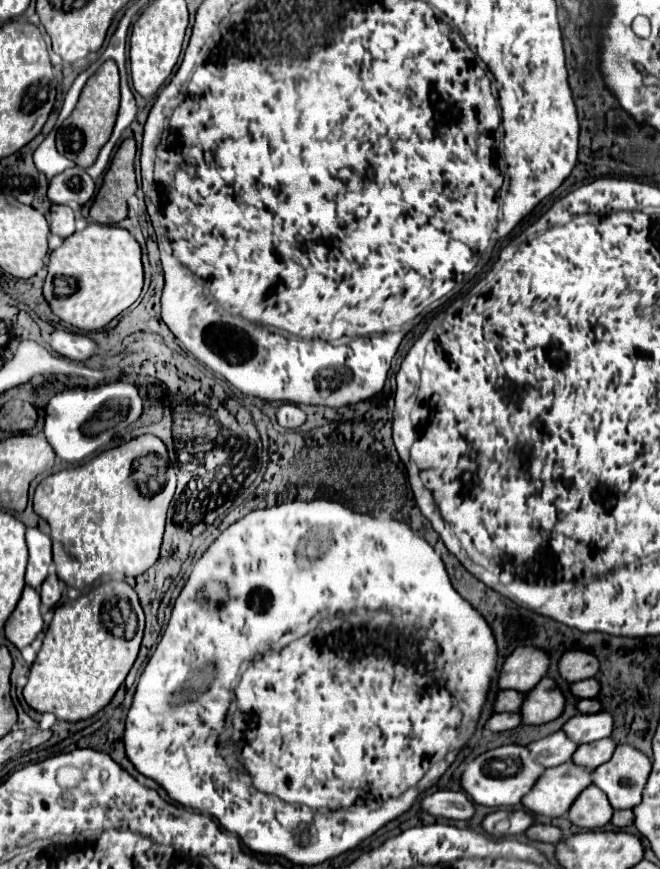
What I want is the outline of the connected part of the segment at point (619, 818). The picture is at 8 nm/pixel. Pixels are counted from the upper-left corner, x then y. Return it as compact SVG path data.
M616 810L612 816L612 826L616 828L626 828L634 824L634 812L632 810Z

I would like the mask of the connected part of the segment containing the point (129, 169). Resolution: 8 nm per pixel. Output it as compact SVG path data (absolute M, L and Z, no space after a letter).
M126 138L116 150L110 168L106 170L102 188L98 190L90 218L98 224L118 224L128 214L128 198L136 192L136 176L134 176L134 156L136 142L134 138Z

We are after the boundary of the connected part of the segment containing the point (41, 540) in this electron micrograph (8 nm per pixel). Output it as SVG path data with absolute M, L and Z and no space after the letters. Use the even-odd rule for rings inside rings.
M27 528L25 538L30 550L30 560L25 571L24 588L38 588L46 580L52 566L52 540L38 528Z

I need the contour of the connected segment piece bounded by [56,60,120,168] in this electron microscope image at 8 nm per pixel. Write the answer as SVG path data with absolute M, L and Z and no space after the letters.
M106 60L82 88L80 100L78 100L72 116L68 116L68 120L64 120L64 124L58 128L56 148L66 158L70 158L76 166L90 168L96 162L100 148L108 142L108 138L112 134L116 116L118 116L118 104L120 104L120 74L118 74L116 62Z

